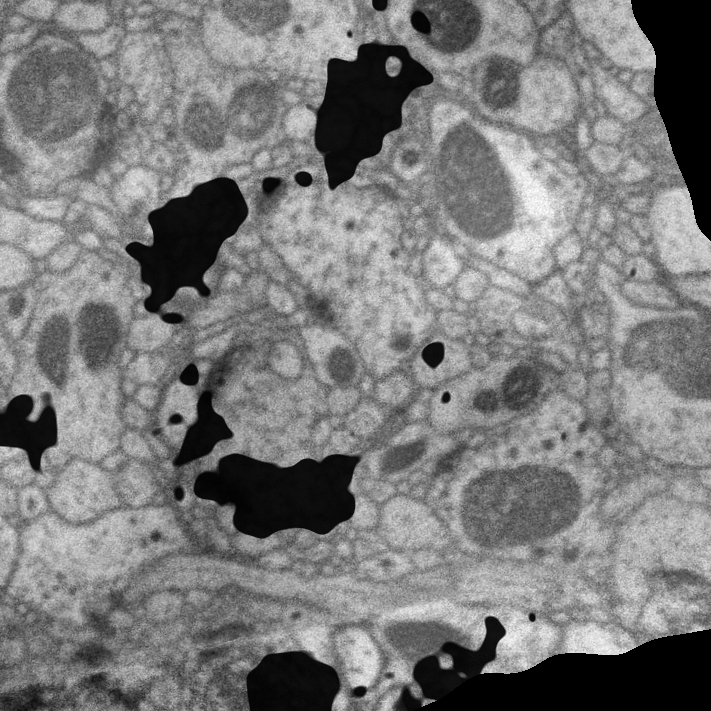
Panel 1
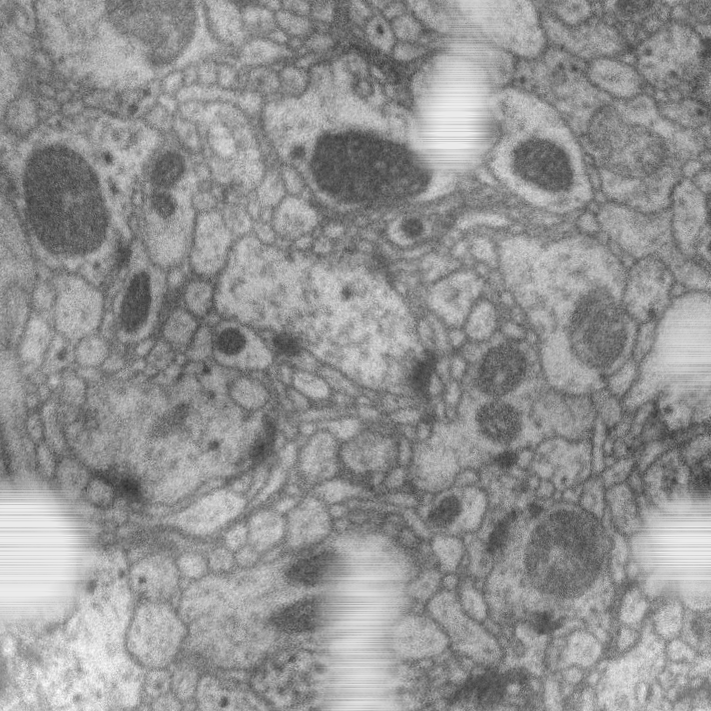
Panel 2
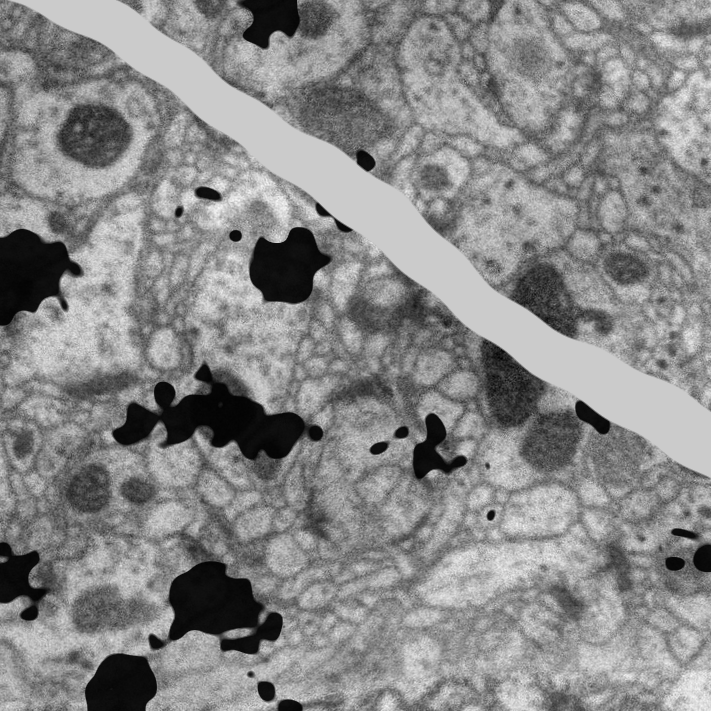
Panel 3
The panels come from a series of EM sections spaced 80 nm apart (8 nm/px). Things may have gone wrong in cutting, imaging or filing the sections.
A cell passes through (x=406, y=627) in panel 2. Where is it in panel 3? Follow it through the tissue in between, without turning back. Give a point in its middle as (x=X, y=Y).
(x=612, y=213)

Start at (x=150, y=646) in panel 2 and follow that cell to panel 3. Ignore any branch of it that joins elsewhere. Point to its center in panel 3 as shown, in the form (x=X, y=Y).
(x=545, y=510)

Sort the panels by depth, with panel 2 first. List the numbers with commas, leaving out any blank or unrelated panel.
2, 1, 3

